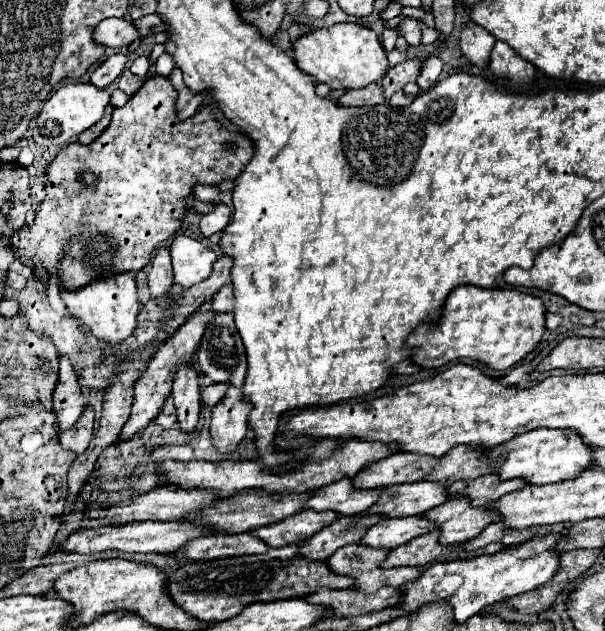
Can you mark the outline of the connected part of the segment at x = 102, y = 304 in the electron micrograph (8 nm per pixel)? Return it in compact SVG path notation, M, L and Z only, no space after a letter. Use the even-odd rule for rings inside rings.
M122 274L122 276L114 276L110 280L94 282L78 292L62 292L62 300L64 300L66 308L70 310L70 314L74 318L78 318L84 324L84 328L98 340L104 340L110 344L120 344L128 336L132 336L132 332L136 330L140 304L138 304L136 282L134 282L132 274Z

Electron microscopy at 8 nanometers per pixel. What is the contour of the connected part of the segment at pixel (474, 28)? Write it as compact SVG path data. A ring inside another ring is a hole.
M466 24L462 30L462 36L460 36L462 54L478 68L488 68L494 42L496 42L496 38L478 24Z

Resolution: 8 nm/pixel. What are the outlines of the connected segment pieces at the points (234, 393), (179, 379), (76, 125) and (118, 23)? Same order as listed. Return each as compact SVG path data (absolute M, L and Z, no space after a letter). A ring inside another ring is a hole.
M228 388L226 400L212 408L210 436L218 452L236 452L238 444L248 432L246 418L252 410L252 404L244 402L240 388Z
M192 366L180 368L178 376L174 376L172 398L174 398L180 430L182 432L192 432L198 424L198 412L200 412L198 374Z
M78 82L78 84L64 84L60 90L54 92L54 96L42 106L40 114L34 120L34 142L38 146L52 146L52 144L66 144L70 138L78 136L80 132L88 130L92 124L96 124L102 118L104 108L110 102L110 94L104 88L96 88L90 82Z
M106 18L96 26L94 40L102 42L106 46L122 48L130 46L136 38L140 38L140 30L136 28L134 22L124 20L124 18Z

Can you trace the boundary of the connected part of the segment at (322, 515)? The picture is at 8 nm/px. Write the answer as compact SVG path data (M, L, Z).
M302 510L276 524L256 528L256 530L252 530L252 534L274 548L280 548L280 546L288 546L288 544L300 544L302 540L320 532L324 526L330 526L336 518L338 518L338 514L332 510L326 510L326 512Z

